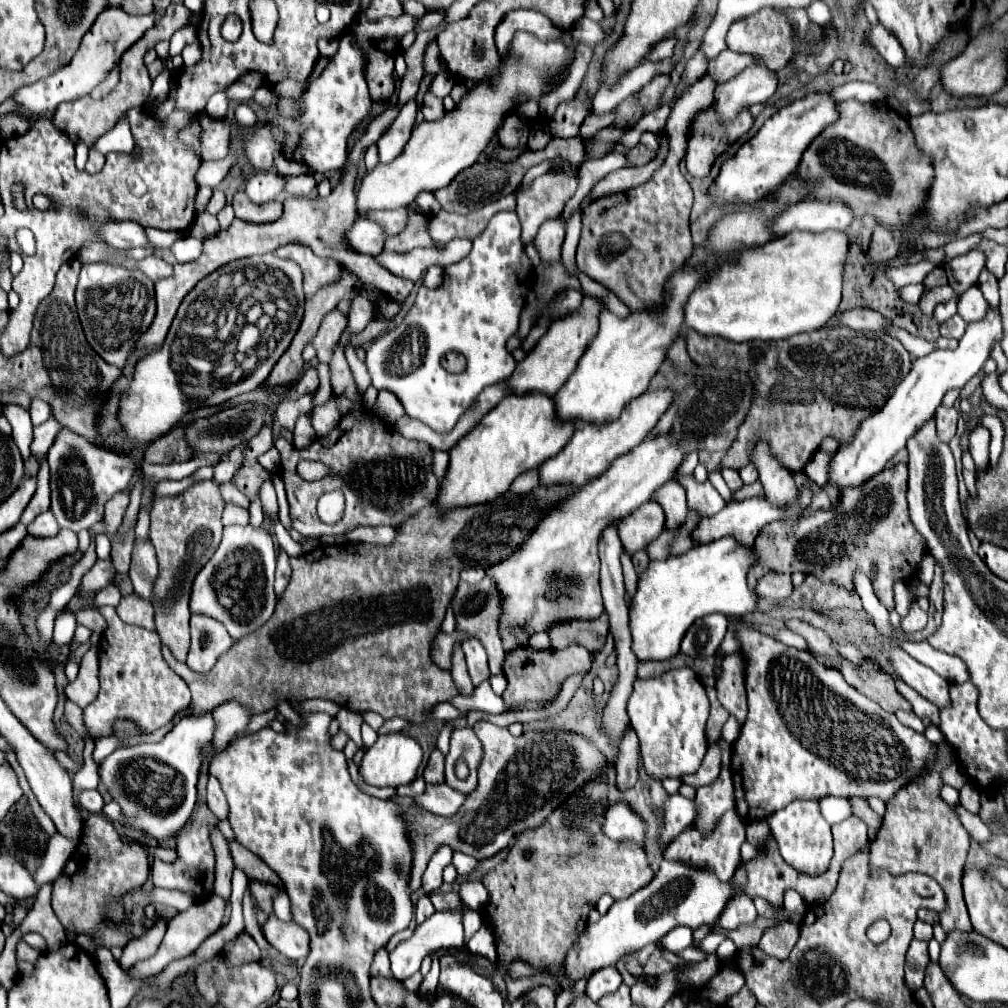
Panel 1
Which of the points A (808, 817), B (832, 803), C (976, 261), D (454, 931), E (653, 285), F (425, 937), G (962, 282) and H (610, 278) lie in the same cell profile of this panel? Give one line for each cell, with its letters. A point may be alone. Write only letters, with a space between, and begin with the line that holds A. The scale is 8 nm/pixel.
A
B
C G
D F
E H

